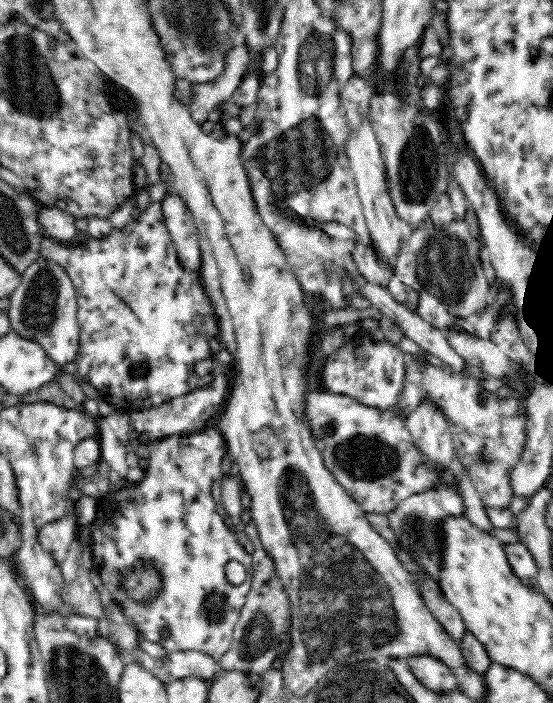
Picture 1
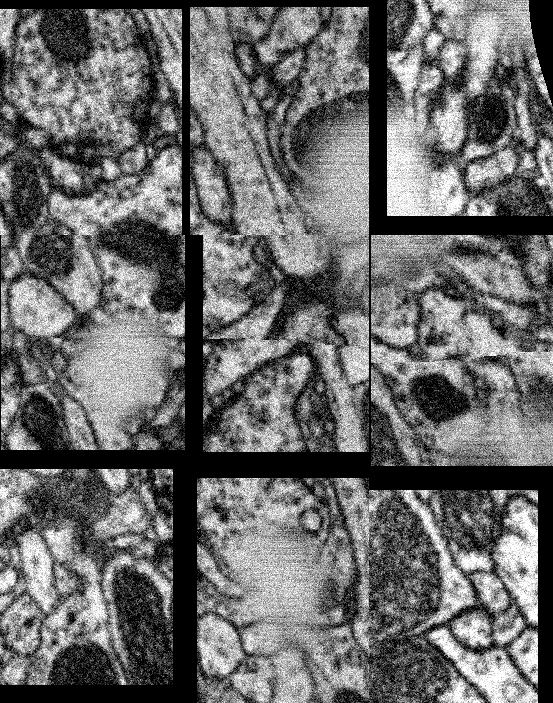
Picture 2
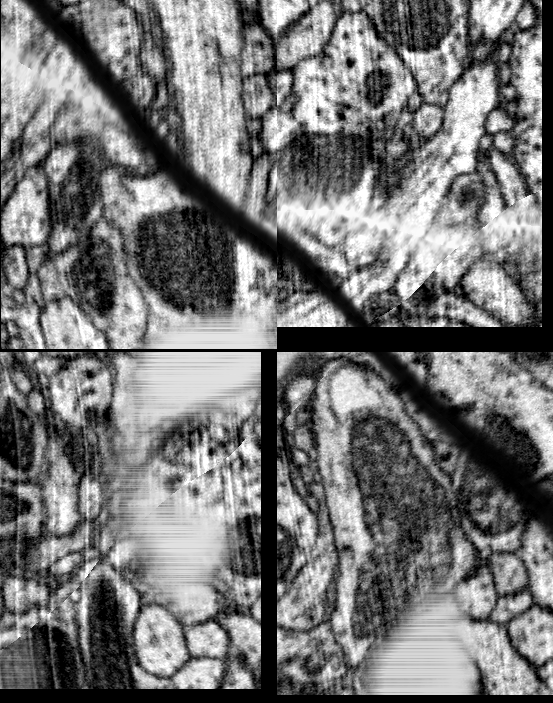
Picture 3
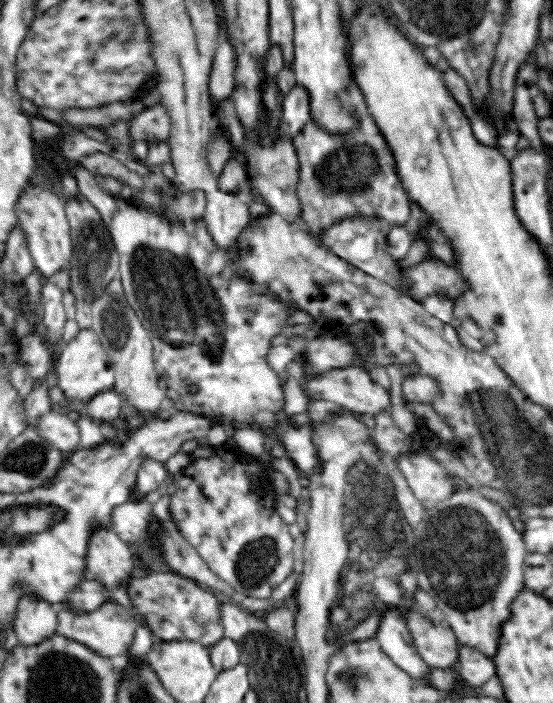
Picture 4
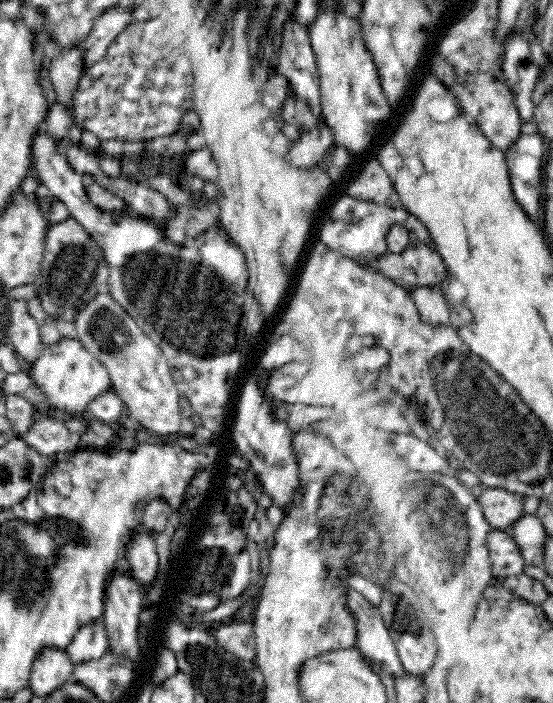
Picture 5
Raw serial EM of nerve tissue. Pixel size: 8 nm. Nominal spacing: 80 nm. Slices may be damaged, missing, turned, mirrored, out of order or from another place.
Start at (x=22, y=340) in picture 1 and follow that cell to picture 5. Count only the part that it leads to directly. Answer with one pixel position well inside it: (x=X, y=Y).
(x=69, y=374)

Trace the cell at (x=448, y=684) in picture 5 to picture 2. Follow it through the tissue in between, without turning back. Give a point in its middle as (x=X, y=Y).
(x=492, y=591)

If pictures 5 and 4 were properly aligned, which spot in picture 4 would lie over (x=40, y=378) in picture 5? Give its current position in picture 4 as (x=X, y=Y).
(x=60, y=379)

